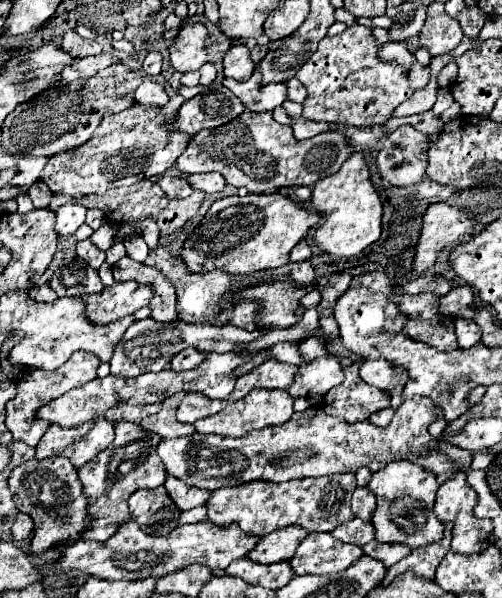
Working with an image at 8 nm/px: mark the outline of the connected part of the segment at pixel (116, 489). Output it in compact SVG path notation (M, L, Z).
M120 421L116 425L116 437L112 445L106 447L106 451L102 451L100 455L96 455L90 463L78 469L78 477L82 481L82 493L86 495L86 499L90 499L88 511L90 517L94 519L94 523L86 529L86 535L82 535L84 541L110 539L118 531L120 523L132 519L132 515L128 513L130 495L138 489L152 489L164 485L166 471L162 467L160 457L156 455L160 439L162 437L144 431L138 423Z

